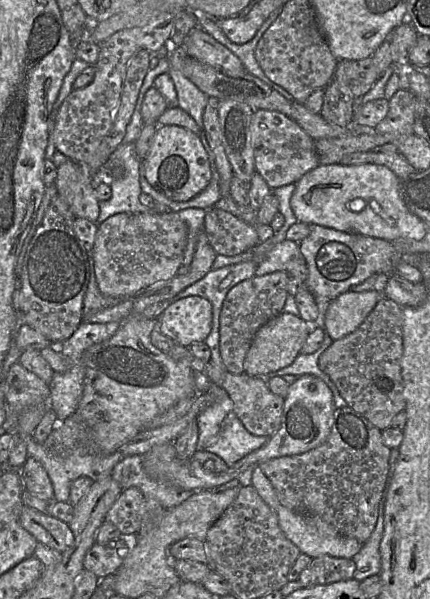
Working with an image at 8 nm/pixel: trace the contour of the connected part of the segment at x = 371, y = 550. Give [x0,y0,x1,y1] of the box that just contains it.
[352,448,399,582]

